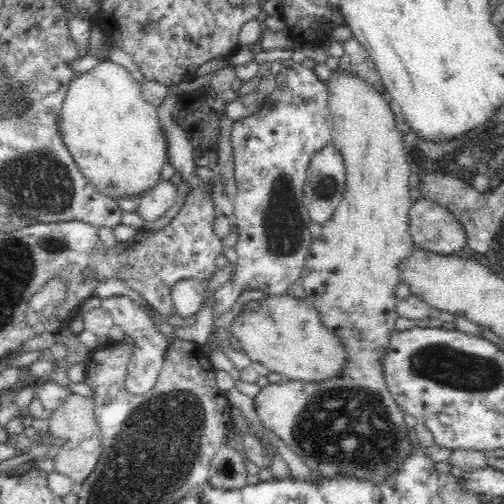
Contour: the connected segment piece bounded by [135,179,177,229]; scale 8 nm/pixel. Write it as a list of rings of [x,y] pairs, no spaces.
[[[160,180],[141,198],[136,213],[142,218],[142,229],[151,229],[153,222],[165,216],[177,197],[177,187],[172,180]]]

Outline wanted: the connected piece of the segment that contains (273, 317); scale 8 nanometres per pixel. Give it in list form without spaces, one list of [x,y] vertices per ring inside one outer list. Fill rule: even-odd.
[[[286,294],[268,295],[261,301],[262,308],[258,312],[248,312],[246,316],[239,314],[230,328],[230,338],[236,347],[246,352],[251,362],[264,365],[270,373],[282,375],[283,380],[298,380],[304,383],[328,382],[340,378],[346,372],[346,362],[349,358],[344,343],[333,334],[332,330],[324,326],[316,308],[307,299],[298,300]]]

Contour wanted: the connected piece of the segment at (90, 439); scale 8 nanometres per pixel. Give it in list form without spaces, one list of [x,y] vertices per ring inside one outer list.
[[[69,393],[64,404],[49,413],[50,433],[60,440],[58,452],[53,458],[54,470],[78,485],[94,470],[102,451],[103,435],[96,420],[94,401],[90,397]]]

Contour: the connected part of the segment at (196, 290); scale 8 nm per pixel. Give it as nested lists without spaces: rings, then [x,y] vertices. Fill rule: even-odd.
[[[182,278],[172,284],[171,298],[176,307],[176,313],[186,319],[199,312],[205,291],[207,290],[203,281],[195,278]]]

